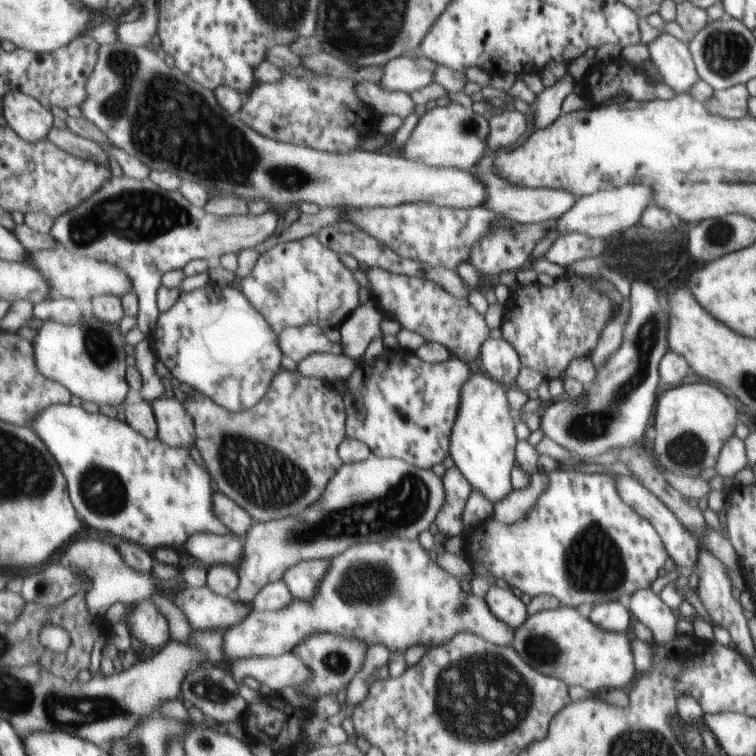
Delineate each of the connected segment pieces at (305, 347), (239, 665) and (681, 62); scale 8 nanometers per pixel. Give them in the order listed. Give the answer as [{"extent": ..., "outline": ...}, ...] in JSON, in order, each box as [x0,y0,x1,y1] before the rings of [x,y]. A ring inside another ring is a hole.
[{"extent":[278,325,342,363],"outline":[[[317,325],[286,328],[278,337],[283,354],[295,363],[301,362],[314,351],[326,351],[329,354],[342,352],[339,343],[329,342]]]},{"extent":[225,652,311,693],"outline":[[[290,652],[278,657],[241,658],[225,663],[225,667],[239,684],[245,677],[250,677],[267,685],[273,693],[287,686],[299,688],[311,680],[307,666]]]},{"extent":[645,31,699,95],"outline":[[[663,31],[645,47],[659,78],[674,95],[689,92],[691,84],[699,80],[688,45],[683,41]]]}]

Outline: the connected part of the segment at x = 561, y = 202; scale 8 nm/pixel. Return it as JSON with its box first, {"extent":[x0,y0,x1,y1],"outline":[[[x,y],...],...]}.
{"extent":[474,150,575,224],"outline":[[[495,150],[483,154],[482,158],[474,164],[475,180],[479,180],[479,184],[486,189],[486,196],[483,198],[481,208],[487,208],[500,217],[511,220],[518,224],[539,224],[545,223],[547,220],[556,220],[567,212],[573,204],[575,204],[575,197],[567,190],[545,190],[545,188],[521,188],[520,186],[513,186],[499,178],[494,173],[493,158],[489,158],[490,154],[494,154]]]}

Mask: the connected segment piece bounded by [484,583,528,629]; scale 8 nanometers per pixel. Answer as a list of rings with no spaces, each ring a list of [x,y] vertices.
[[[491,583],[484,600],[494,616],[512,629],[524,624],[528,616],[526,604],[511,592],[511,588],[498,588]]]

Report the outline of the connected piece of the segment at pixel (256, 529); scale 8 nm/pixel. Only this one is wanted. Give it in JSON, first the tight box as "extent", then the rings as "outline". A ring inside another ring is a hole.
{"extent":[235,455,445,610],"outline":[[[369,455],[365,460],[342,464],[337,474],[330,480],[326,488],[327,496],[323,500],[315,500],[311,508],[303,512],[269,522],[255,522],[245,537],[245,554],[237,569],[240,582],[235,597],[254,610],[254,598],[270,582],[277,582],[283,578],[287,568],[297,563],[313,559],[329,559],[335,554],[341,554],[354,547],[355,544],[381,542],[391,536],[402,537],[403,540],[416,540],[417,534],[428,530],[431,522],[438,516],[438,512],[445,502],[445,489],[442,479],[437,477],[431,469],[417,468],[404,460],[395,457],[376,457]]]}

